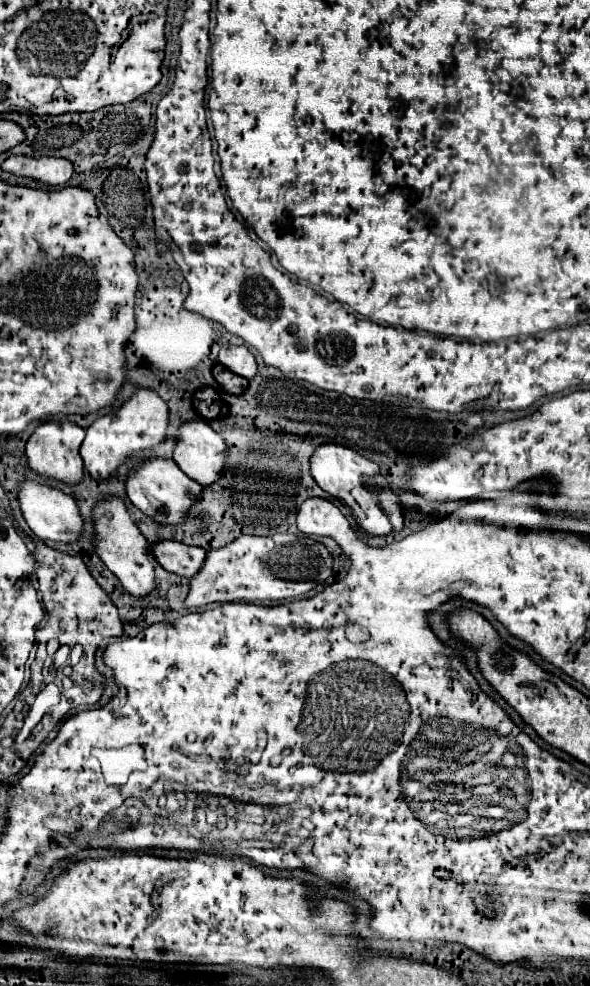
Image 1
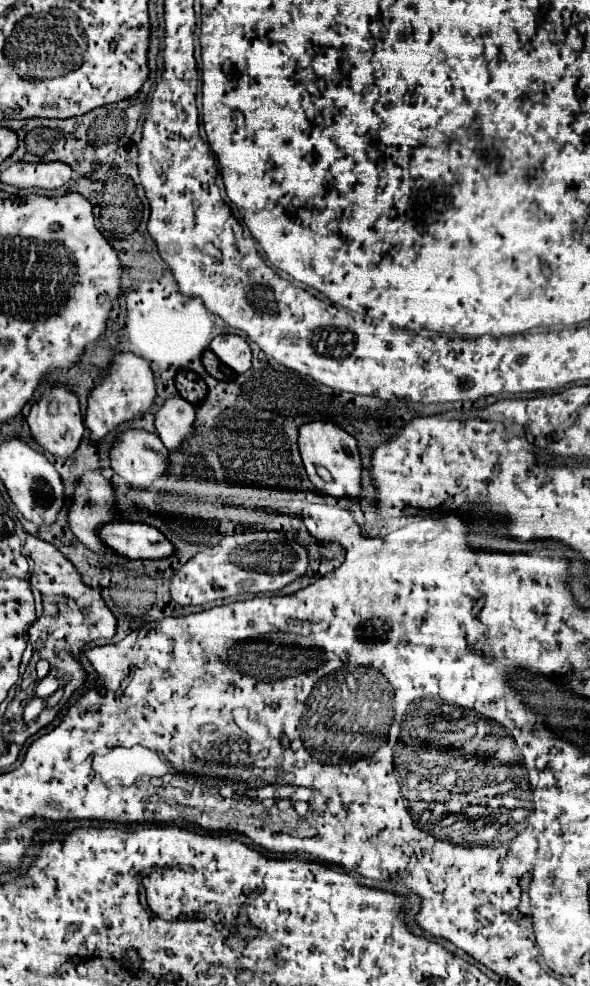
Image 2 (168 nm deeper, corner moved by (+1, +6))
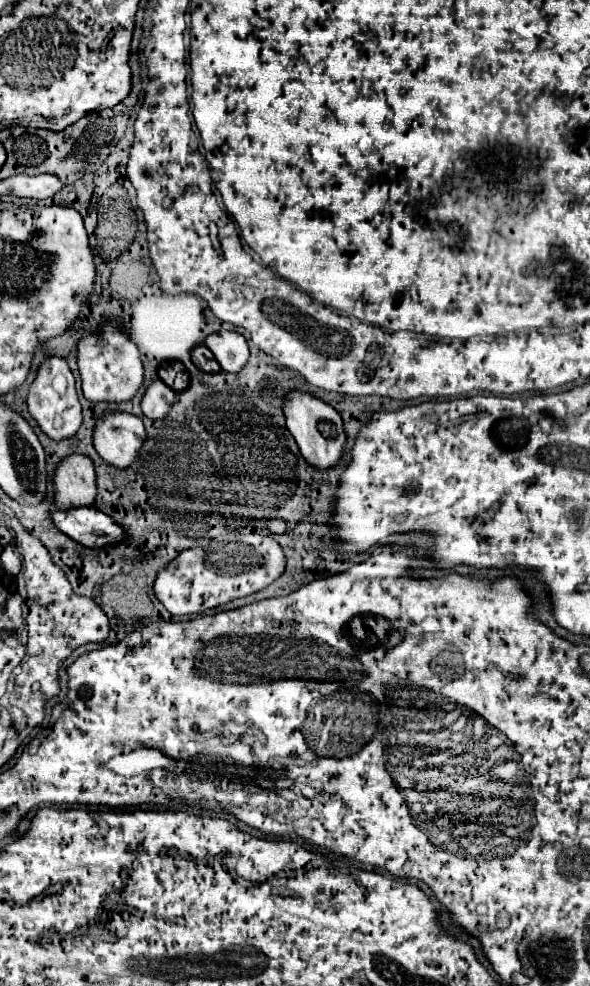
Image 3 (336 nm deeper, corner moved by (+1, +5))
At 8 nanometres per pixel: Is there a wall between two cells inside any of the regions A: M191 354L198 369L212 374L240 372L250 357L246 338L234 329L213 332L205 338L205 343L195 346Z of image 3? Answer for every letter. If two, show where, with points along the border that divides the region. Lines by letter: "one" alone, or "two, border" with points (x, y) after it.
A: two, border (205, 343), (205, 346), (222, 370)

